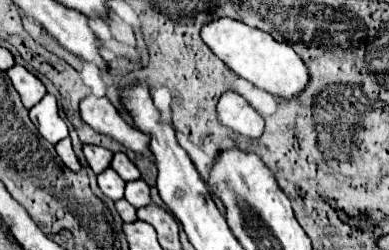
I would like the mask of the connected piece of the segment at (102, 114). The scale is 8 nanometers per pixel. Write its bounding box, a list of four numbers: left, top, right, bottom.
[81,95,149,153]

